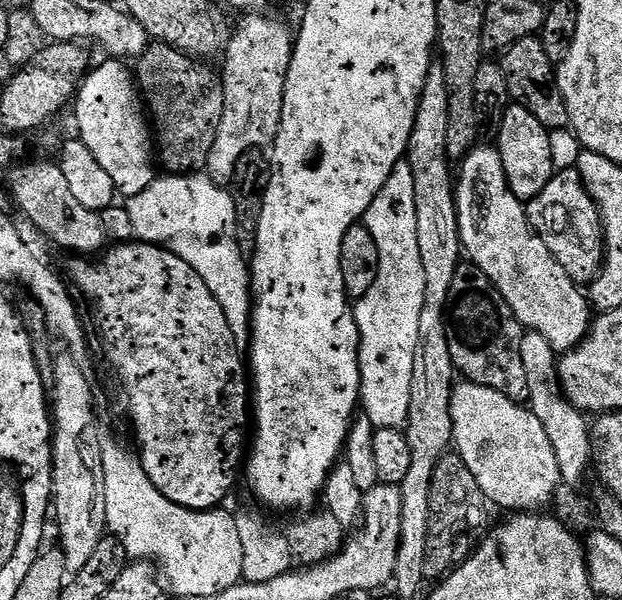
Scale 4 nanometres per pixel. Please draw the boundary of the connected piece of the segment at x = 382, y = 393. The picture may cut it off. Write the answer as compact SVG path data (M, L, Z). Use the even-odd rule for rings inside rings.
M406 162L393 166L393 174L381 186L381 194L373 198L369 210L364 214L362 223L366 224L369 234L373 234L373 242L377 242L377 279L373 286L369 286L369 294L365 294L360 300L354 301L355 321L359 331L359 369L361 370L361 386L359 387L359 398L361 401L361 412L369 418L369 422L377 430L380 428L402 429L409 418L409 394L413 394L413 358L417 358L417 338L421 334L421 306L425 306L425 270L421 267L421 250L417 247L417 202L413 190L413 170Z

